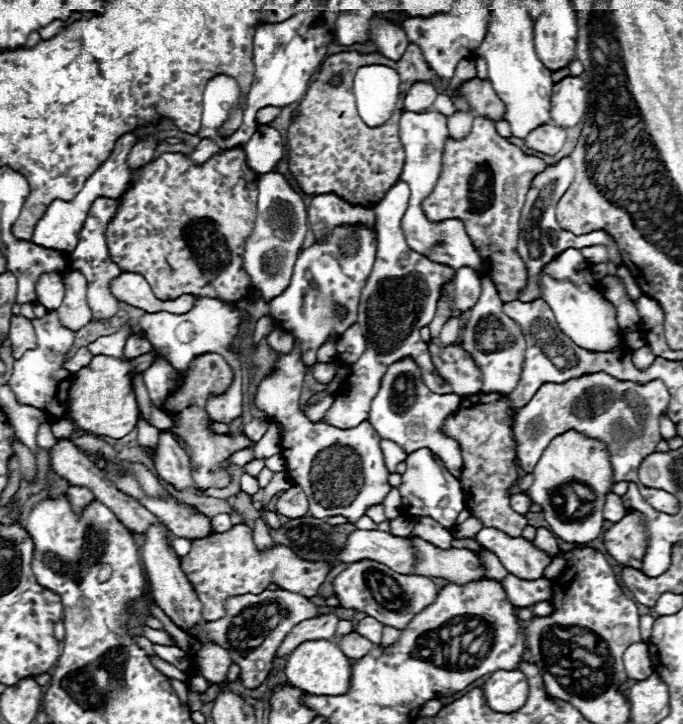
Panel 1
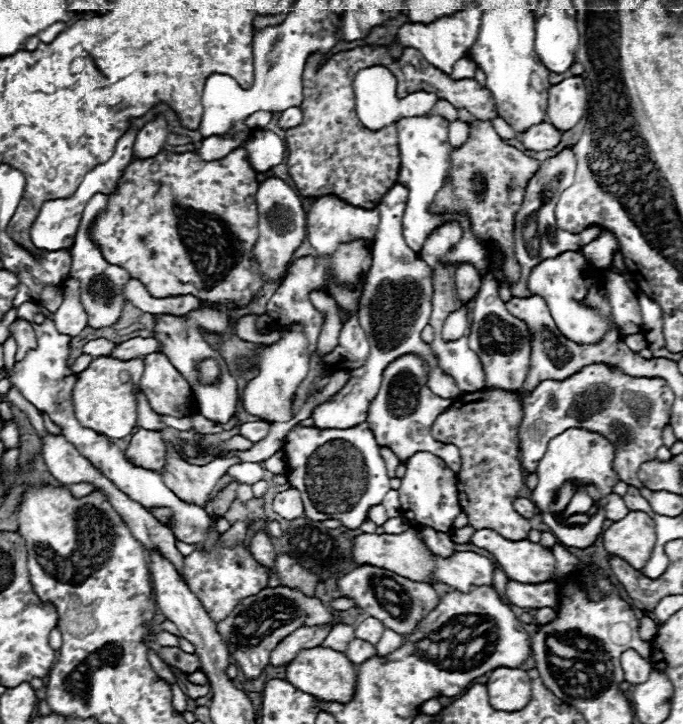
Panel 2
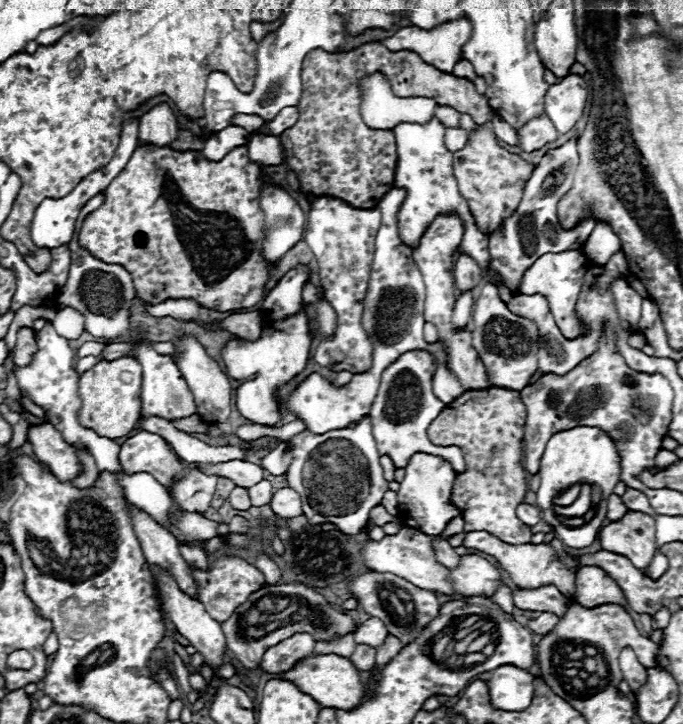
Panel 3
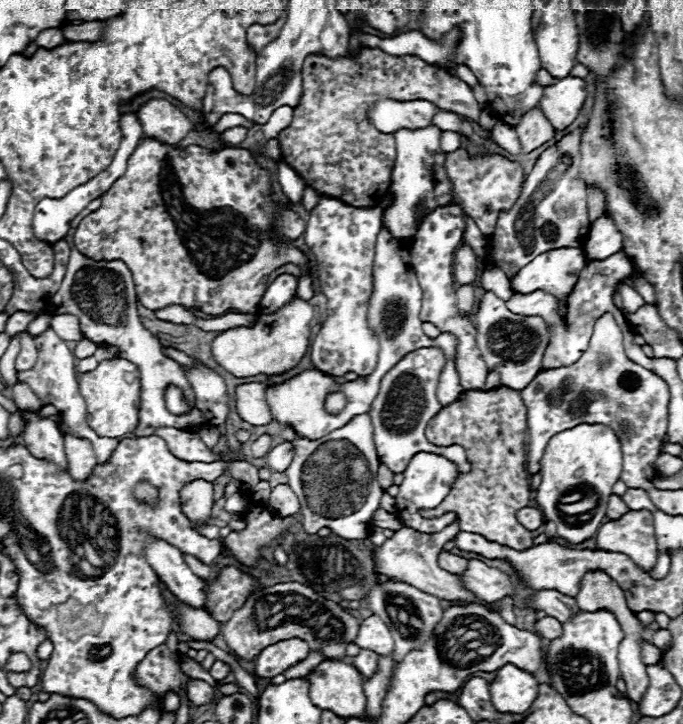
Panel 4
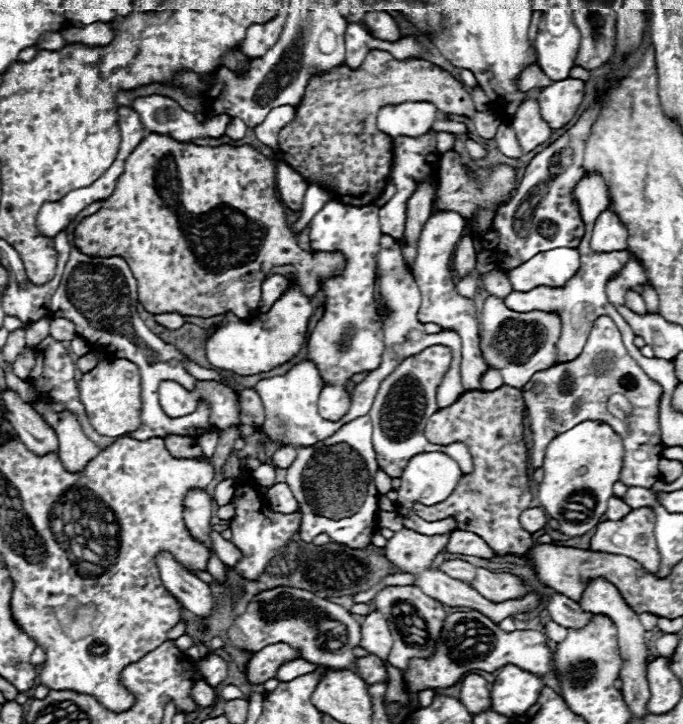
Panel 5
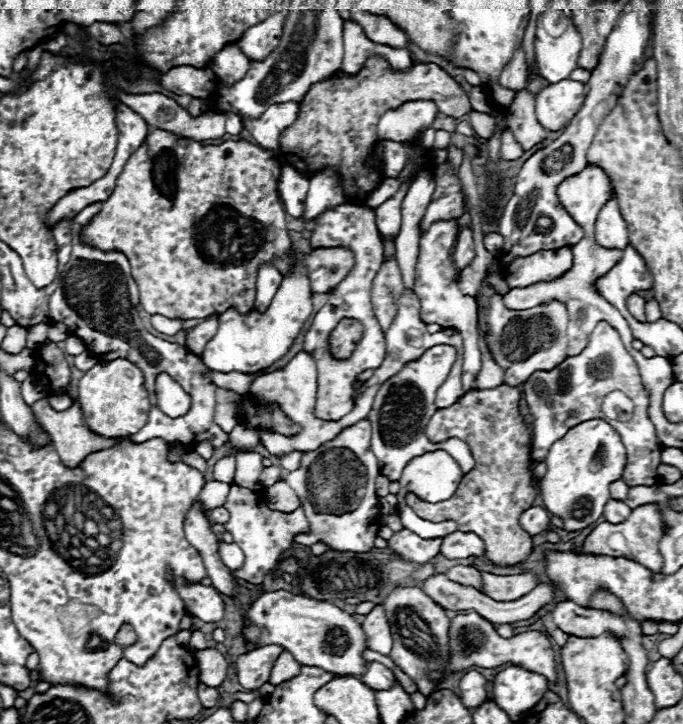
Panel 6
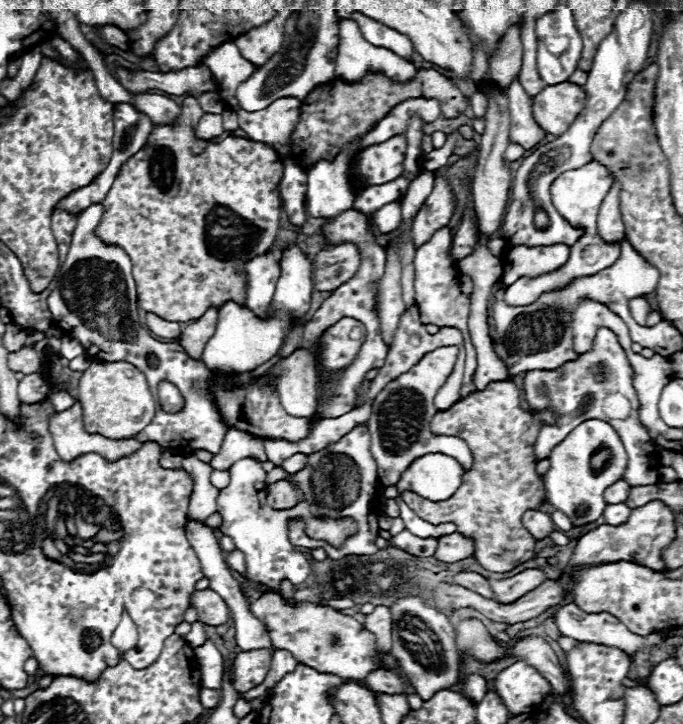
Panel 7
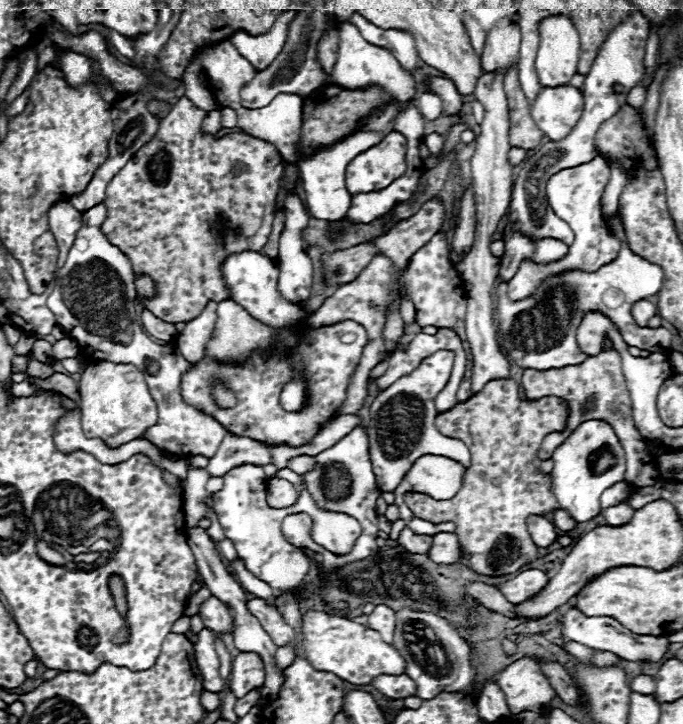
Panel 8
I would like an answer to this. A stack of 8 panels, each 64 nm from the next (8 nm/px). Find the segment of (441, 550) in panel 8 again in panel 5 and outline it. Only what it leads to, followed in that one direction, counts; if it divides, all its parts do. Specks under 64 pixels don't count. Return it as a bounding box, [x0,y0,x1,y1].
[446,530,494,558]

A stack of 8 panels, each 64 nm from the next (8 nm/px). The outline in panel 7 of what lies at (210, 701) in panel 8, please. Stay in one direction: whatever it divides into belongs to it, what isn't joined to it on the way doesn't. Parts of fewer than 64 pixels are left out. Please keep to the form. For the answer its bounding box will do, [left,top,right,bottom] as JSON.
[200,688,220,708]

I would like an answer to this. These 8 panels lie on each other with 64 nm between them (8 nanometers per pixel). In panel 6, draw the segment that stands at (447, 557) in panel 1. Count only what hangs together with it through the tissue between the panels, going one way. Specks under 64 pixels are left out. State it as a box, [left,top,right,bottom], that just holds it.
[482,572,540,602]

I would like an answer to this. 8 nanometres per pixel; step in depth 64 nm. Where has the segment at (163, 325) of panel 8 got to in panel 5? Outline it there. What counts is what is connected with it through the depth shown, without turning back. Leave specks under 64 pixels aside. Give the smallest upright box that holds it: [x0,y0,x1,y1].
[154,314,184,330]

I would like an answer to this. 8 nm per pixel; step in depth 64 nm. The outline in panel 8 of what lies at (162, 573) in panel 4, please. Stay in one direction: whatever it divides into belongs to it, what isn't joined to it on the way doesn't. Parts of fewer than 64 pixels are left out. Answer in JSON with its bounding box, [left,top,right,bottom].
[200,596,234,634]

